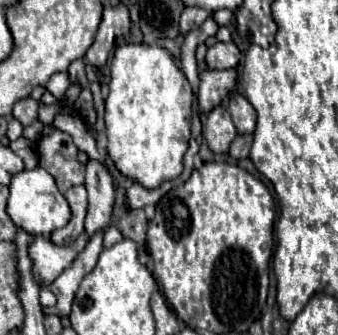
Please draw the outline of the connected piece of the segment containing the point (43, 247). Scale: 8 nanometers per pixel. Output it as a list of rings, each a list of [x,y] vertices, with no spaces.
[[[81,234],[71,246],[53,246],[47,238],[33,236],[29,254],[33,262],[35,282],[39,282],[39,286],[51,284],[85,248],[85,240],[87,240],[87,234]]]

